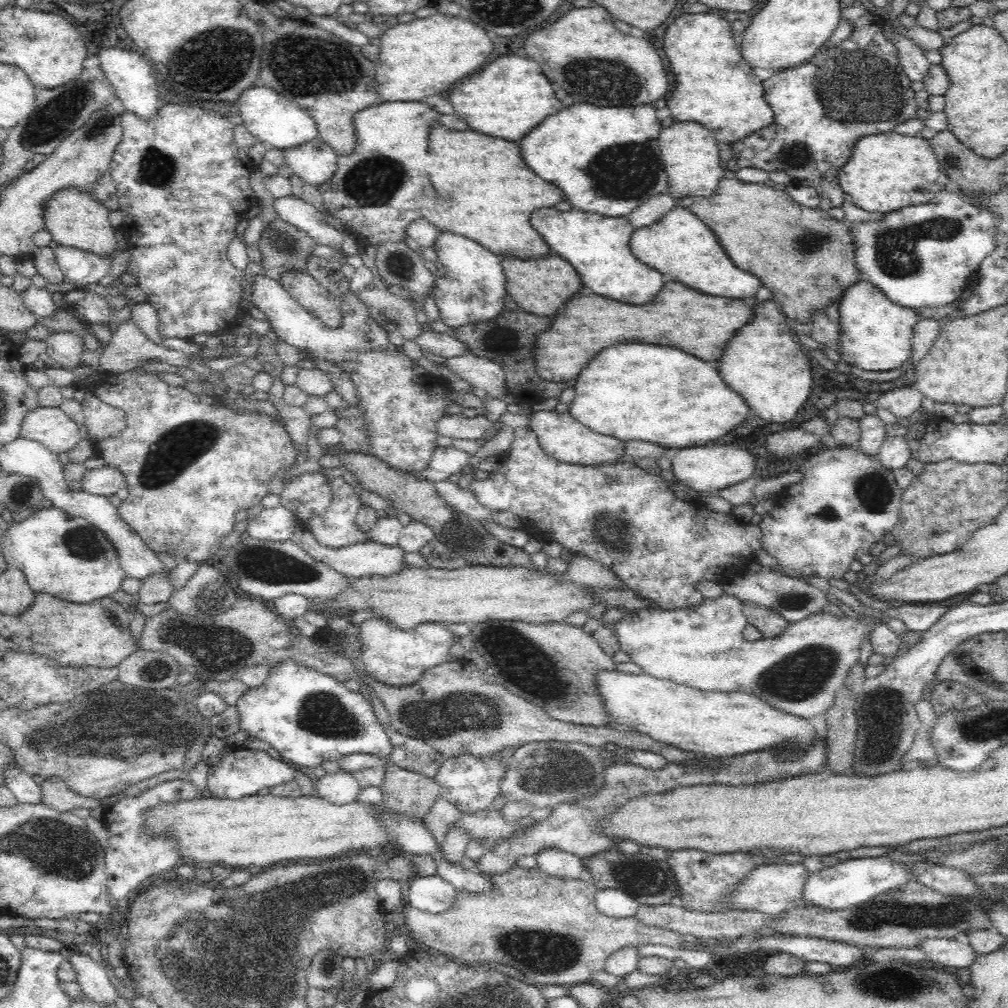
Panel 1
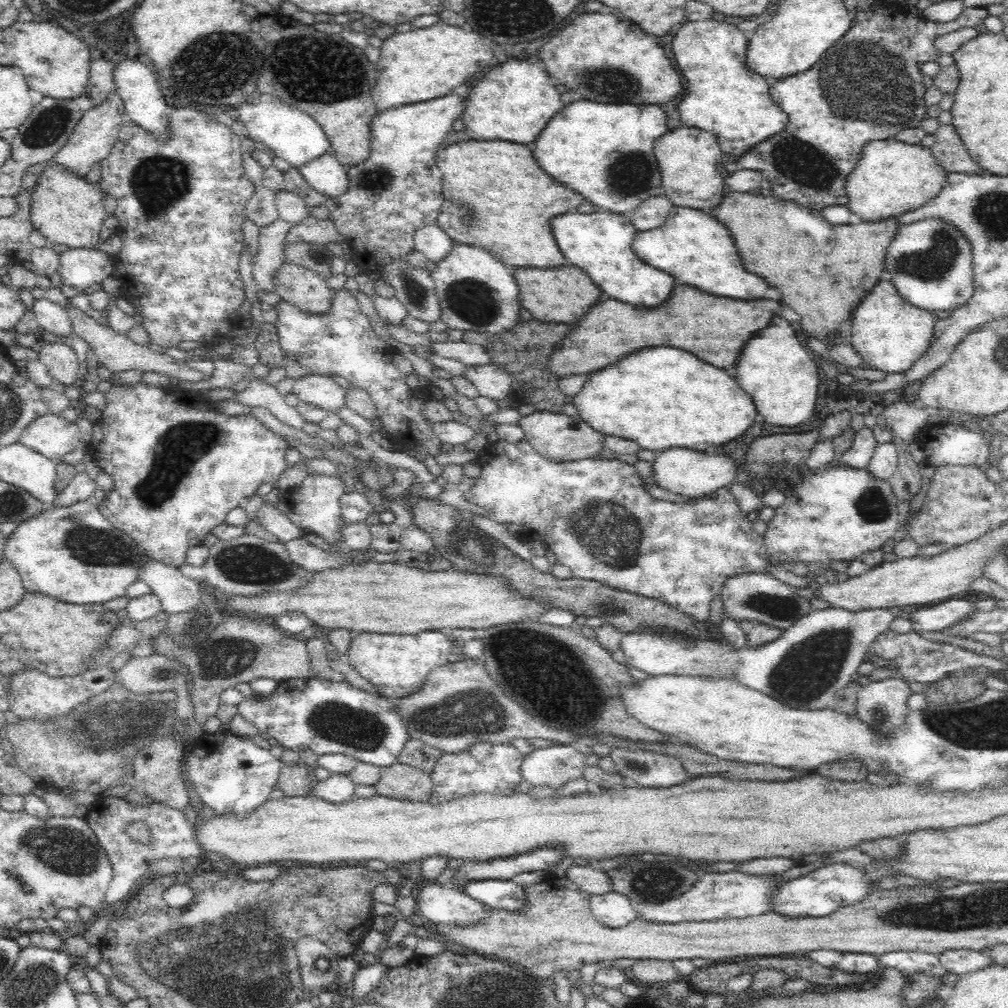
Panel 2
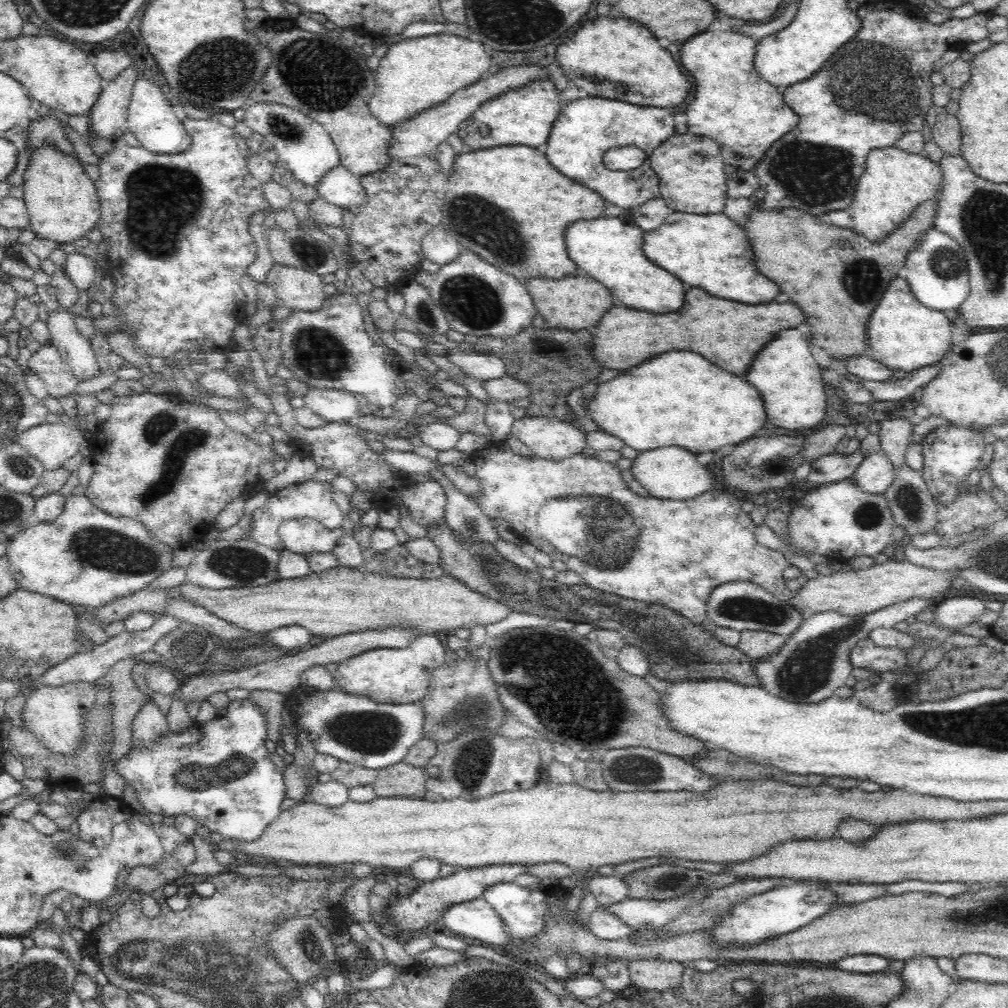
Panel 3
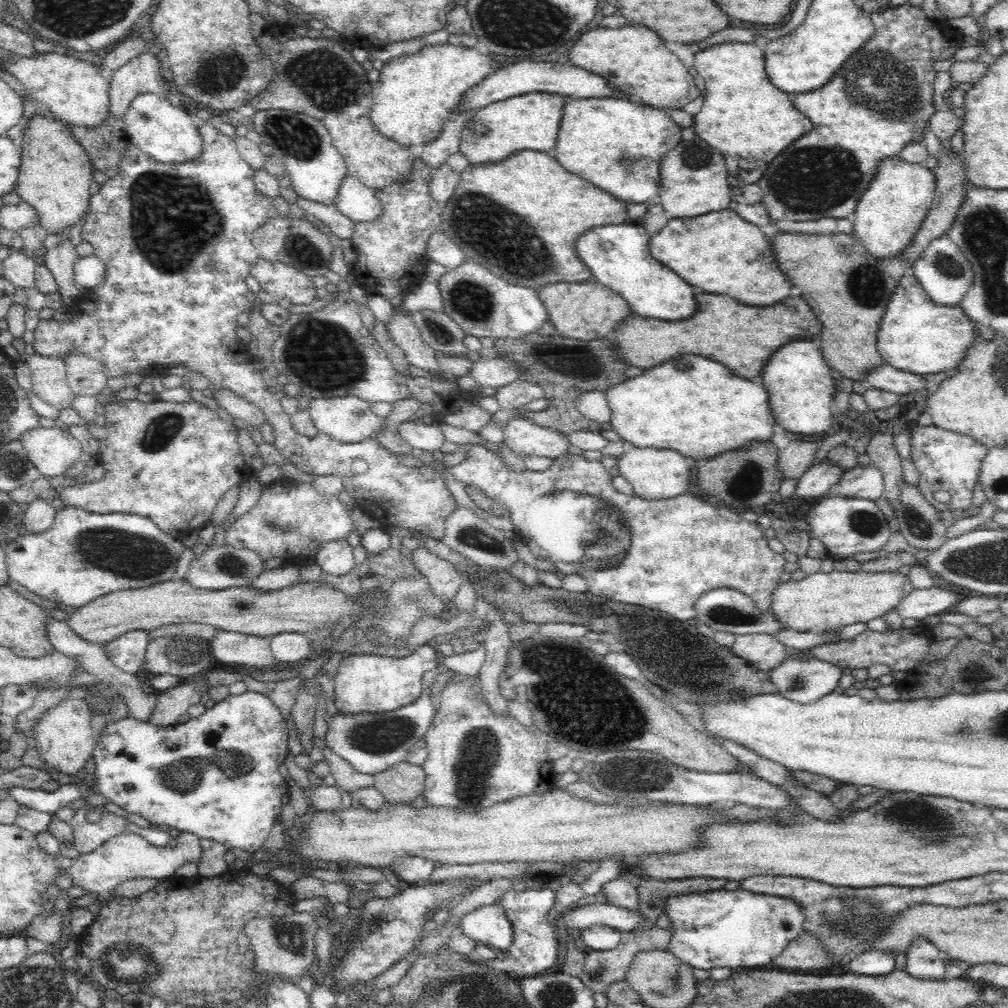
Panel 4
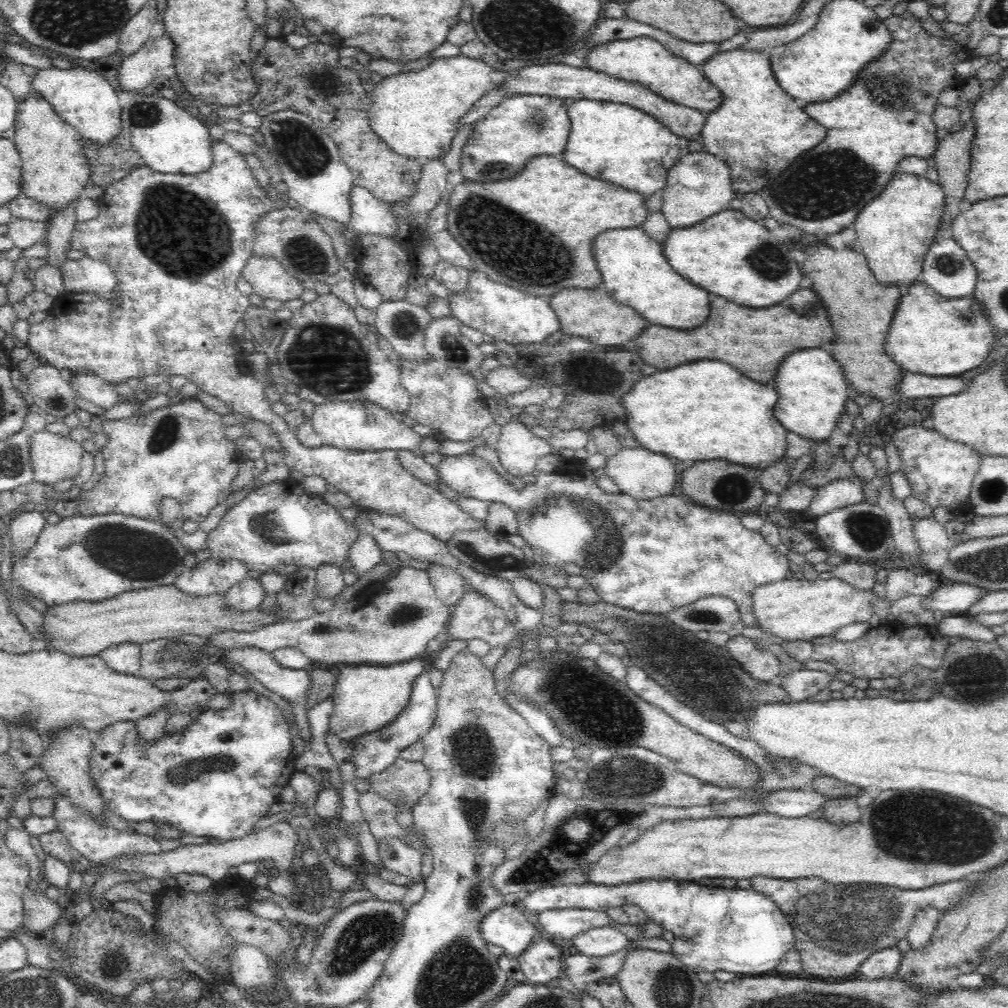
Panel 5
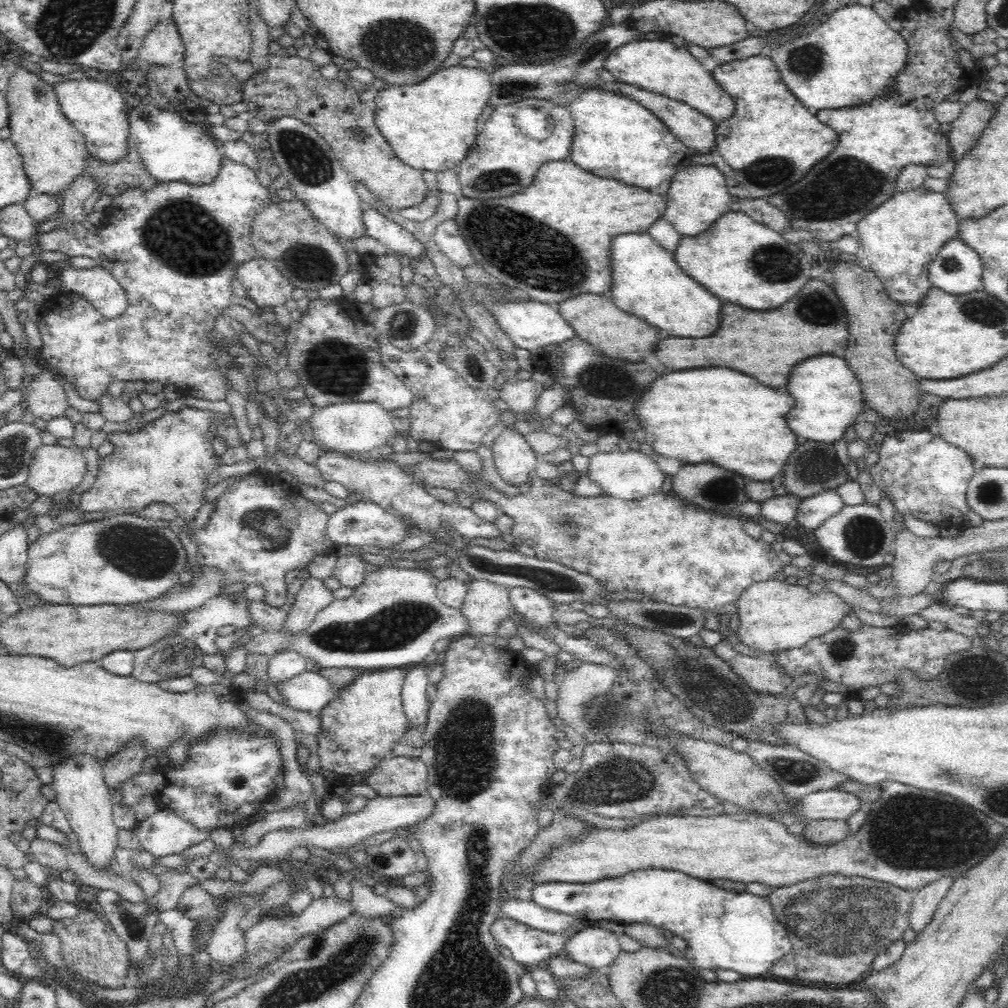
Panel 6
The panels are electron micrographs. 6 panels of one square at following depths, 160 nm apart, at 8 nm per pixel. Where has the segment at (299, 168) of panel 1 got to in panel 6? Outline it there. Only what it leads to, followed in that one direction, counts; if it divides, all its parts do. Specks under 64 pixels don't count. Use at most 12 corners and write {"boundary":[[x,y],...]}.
{"boundary":[[363,203],[365,235],[410,259],[424,255],[414,236]]}

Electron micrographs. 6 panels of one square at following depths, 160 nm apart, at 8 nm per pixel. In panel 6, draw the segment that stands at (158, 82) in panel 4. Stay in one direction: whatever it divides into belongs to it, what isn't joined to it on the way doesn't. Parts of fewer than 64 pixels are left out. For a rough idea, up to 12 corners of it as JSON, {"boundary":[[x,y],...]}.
{"boundary":[[172,18],[144,37],[136,67],[168,67],[185,48]]}

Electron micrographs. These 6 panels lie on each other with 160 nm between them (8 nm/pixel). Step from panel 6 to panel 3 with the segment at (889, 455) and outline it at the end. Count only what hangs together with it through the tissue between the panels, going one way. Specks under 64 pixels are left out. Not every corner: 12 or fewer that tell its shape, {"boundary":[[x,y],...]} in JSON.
{"boundary":[[944,424],[921,440],[923,479],[935,500],[981,465],[976,429]]}

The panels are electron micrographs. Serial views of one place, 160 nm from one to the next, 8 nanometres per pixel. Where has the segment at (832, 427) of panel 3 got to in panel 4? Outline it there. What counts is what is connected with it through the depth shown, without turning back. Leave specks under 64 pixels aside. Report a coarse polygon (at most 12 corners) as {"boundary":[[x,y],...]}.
{"boundary":[[791,440],[779,450],[784,479],[814,464],[820,442]]}

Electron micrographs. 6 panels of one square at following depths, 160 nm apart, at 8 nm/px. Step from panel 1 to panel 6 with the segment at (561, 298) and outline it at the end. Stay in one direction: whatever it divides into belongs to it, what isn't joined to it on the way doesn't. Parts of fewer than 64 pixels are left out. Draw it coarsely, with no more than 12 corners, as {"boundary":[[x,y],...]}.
{"boundary":[[580,292],[557,312],[608,358],[652,356],[658,329],[609,295]]}

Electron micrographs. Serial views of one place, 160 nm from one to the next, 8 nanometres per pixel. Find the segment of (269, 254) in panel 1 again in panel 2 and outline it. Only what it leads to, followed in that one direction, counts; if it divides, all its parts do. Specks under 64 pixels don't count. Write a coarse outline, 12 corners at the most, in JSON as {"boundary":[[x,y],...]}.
{"boundary":[[310,215],[292,226],[284,248],[298,242],[324,245],[345,239],[331,220]]}

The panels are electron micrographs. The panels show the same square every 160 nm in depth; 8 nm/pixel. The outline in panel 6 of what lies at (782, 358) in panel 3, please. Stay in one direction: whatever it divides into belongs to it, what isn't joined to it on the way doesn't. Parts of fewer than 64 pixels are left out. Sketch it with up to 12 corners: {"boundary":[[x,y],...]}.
{"boundary":[[842,356],[790,372],[788,428],[800,440],[843,438],[866,408]]}

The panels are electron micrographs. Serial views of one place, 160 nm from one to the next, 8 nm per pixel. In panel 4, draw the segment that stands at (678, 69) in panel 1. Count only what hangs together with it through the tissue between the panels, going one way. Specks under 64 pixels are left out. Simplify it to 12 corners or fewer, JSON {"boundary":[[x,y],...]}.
{"boundary":[[764,51],[693,54],[692,128],[729,174],[758,183],[812,128],[770,82]]}

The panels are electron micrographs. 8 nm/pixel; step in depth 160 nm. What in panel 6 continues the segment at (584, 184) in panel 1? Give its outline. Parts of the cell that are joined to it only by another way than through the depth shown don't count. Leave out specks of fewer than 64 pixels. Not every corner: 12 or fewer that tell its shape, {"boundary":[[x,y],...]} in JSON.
{"boundary":[[628,97],[566,106],[568,160],[650,191],[696,153]]}

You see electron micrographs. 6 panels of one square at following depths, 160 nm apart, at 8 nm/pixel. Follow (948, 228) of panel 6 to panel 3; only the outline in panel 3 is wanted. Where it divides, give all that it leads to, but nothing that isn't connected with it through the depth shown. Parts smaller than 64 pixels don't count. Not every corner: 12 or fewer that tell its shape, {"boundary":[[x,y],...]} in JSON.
{"boundary":[[896,146],[867,155],[854,230],[882,241],[919,204],[938,198],[943,172]]}

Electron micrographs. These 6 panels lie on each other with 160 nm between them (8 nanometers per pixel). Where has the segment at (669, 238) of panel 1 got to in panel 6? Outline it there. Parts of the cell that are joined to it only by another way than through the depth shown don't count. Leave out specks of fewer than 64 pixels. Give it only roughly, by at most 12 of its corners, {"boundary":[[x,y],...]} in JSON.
{"boundary":[[741,211],[673,258],[722,302],[782,306],[811,256]]}

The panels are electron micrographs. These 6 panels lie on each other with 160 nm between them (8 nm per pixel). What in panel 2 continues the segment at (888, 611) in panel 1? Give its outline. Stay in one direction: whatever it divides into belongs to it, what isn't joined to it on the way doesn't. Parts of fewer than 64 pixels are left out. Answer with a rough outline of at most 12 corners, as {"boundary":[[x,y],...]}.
{"boundary":[[958,596],[910,612],[911,630],[941,632],[976,612]]}

